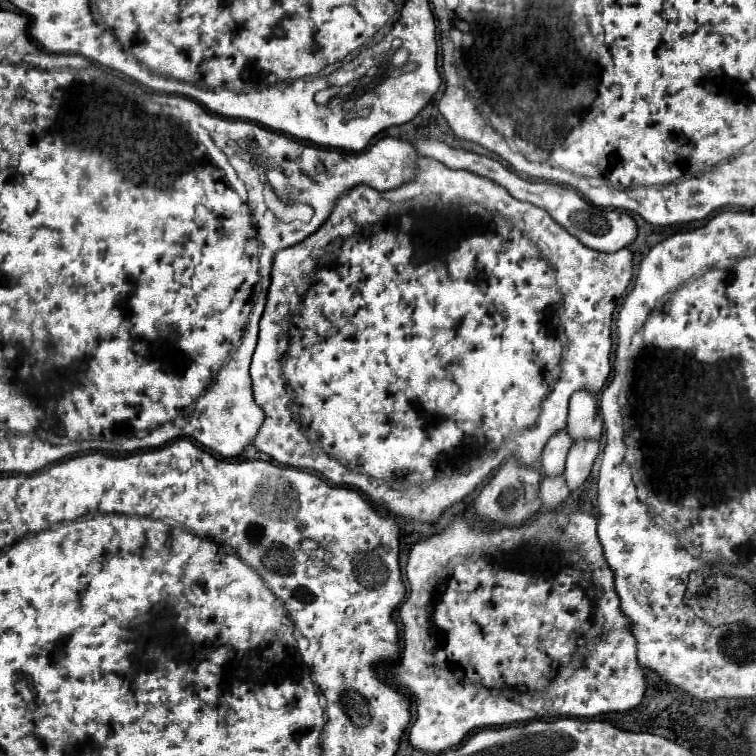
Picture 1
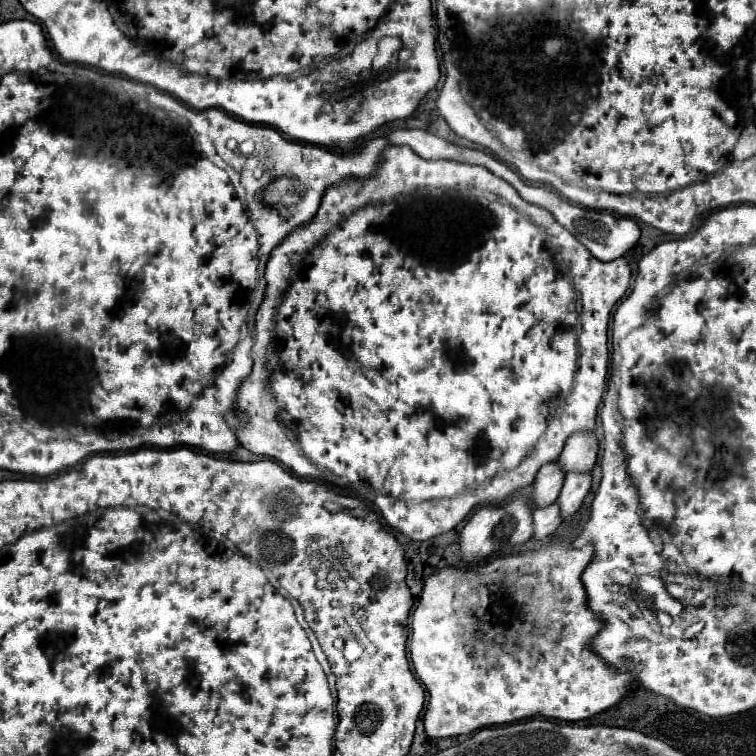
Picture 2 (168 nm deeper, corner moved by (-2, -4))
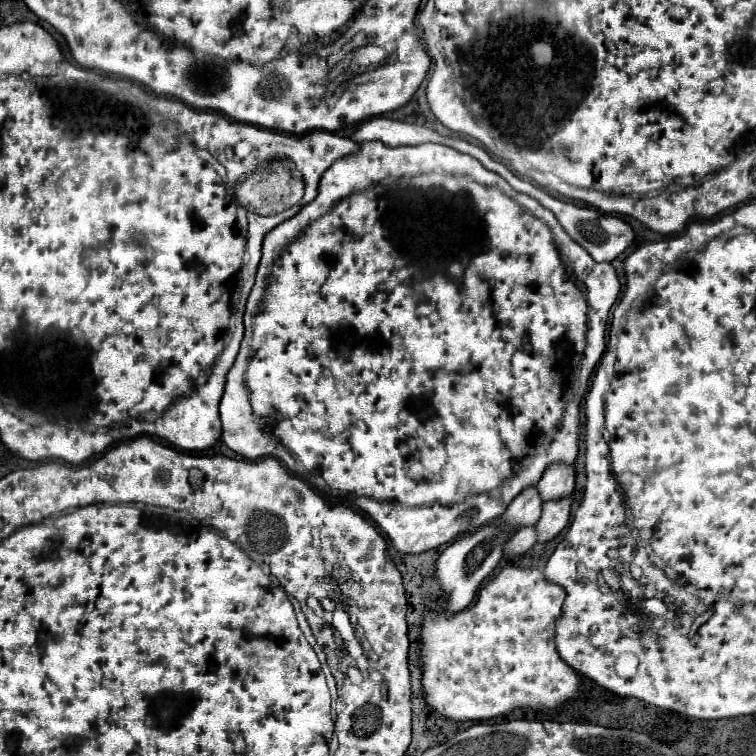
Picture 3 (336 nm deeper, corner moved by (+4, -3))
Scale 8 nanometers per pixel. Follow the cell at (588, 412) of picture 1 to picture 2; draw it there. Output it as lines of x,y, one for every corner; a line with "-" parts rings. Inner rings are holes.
574,432
558,458
564,472
576,470
576,472
590,472
598,458
598,438
596,432

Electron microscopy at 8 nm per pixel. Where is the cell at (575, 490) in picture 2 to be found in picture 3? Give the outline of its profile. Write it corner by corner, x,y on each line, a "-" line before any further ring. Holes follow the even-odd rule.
570,497
558,499
558,501
548,501
542,505
542,517
536,523
538,543
546,543
546,541
554,539
568,525
570,505
572,505

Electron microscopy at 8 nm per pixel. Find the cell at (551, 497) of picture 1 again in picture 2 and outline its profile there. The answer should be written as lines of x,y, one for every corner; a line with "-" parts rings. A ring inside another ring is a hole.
550,504
548,508
536,508
534,510
534,538
546,538
554,534
554,530
560,526
562,516
558,512
558,504

